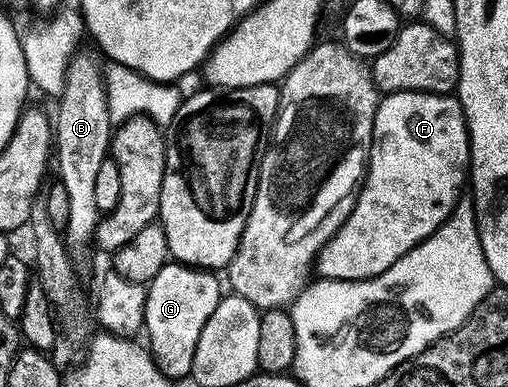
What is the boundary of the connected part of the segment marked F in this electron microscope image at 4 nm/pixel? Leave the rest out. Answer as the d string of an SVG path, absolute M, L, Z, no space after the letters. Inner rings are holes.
M404 90L384 95L377 104L373 147L357 203L337 234L318 252L318 275L358 282L387 272L395 260L449 219L469 177L469 125L453 94Z

